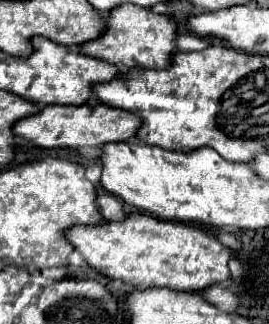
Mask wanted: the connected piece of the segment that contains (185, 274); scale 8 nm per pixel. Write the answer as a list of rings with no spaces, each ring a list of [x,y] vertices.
[[[133,213],[123,221],[71,227],[67,239],[93,269],[109,279],[121,279],[135,289],[167,287],[183,293],[197,293],[231,279],[227,263],[233,257],[233,249],[225,247],[215,235],[209,235],[201,225],[161,221]]]

